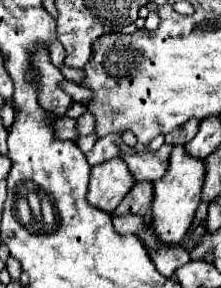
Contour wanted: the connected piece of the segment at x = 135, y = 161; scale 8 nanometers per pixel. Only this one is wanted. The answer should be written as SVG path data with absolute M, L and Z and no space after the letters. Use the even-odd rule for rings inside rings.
M163 143L159 151L141 151L125 155L125 163L129 165L129 171L133 173L135 181L157 181L165 175L169 165L169 153L173 145Z

